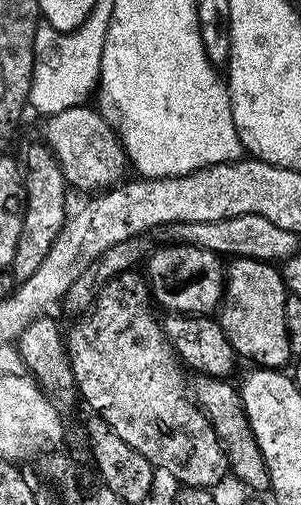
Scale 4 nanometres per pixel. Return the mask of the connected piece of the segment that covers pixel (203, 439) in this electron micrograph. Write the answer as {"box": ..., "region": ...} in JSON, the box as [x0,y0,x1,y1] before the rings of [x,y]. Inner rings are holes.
{"box":[65,269,229,488],"region":[[[135,269],[122,271],[103,284],[95,296],[95,302],[86,314],[79,317],[84,319],[77,320],[71,332],[66,332],[65,342],[67,354],[71,356],[75,387],[83,394],[84,401],[95,410],[92,412],[106,421],[113,433],[125,441],[125,445],[137,449],[137,453],[151,462],[152,467],[160,472],[168,471],[183,487],[218,488],[218,483],[229,475],[227,454],[223,452],[221,441],[202,406],[189,394],[189,383],[183,380],[185,371],[179,356],[163,332],[160,316],[155,316],[150,286],[146,278],[137,272]]]}

